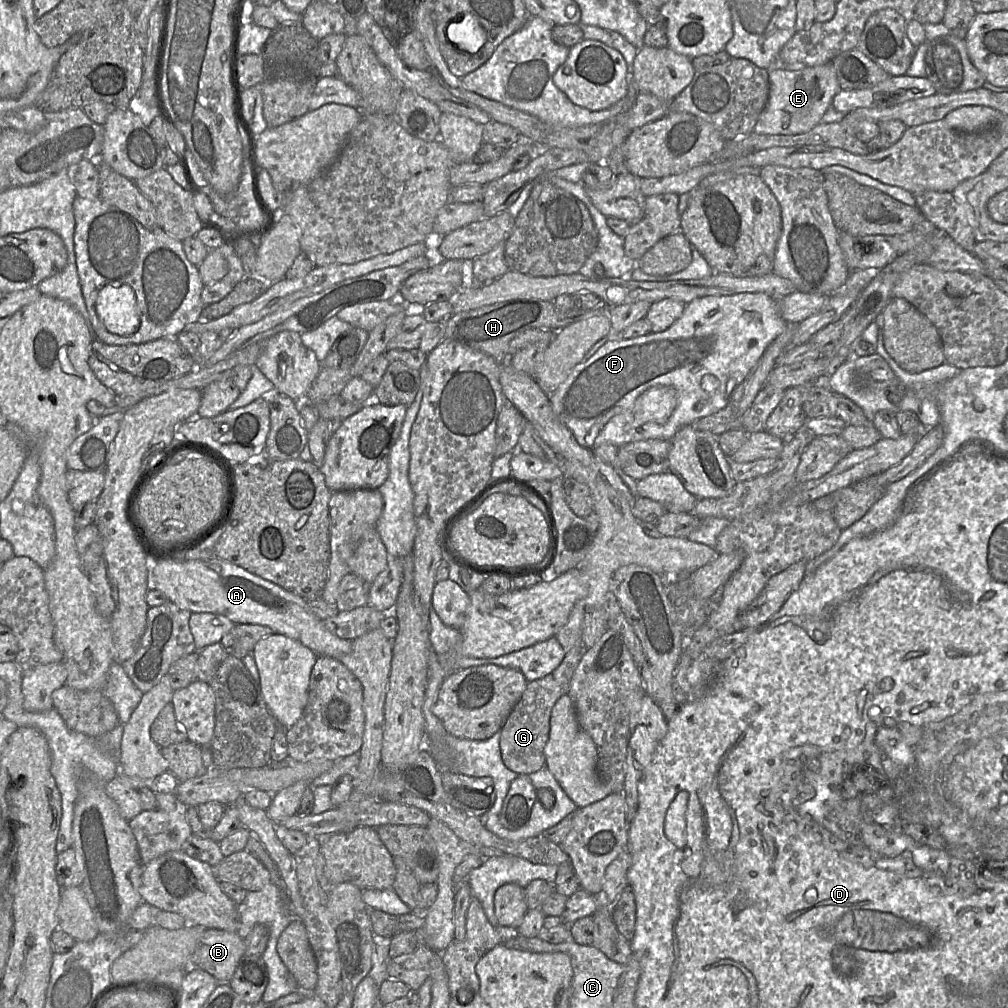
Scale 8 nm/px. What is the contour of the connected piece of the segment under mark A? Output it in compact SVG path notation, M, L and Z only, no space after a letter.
M220 558L209 560L153 562L146 559L148 589L165 594L176 606L190 612L208 612L227 617L233 624L258 624L274 633L297 640L315 652L339 660L352 648L352 640L330 632L309 608L308 601L244 568Z

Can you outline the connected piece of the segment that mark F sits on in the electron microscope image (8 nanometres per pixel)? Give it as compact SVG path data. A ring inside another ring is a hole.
M739 293L727 296L697 298L686 304L682 316L663 332L651 331L649 334L633 339L607 341L591 357L575 366L566 380L550 395L552 409L559 420L572 432L577 443L591 451L603 444L621 446L630 442L647 439L670 441L681 427L693 425L699 419L726 408L735 388L745 380L765 350L788 325L779 313L776 298L765 293Z

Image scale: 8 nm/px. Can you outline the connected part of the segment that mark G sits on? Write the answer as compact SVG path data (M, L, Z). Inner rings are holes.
M584 646L570 649L554 672L544 678L528 682L520 700L498 732L503 762L518 775L530 775L546 765L544 748L549 739L552 709L560 697L568 694L571 679L585 650Z

